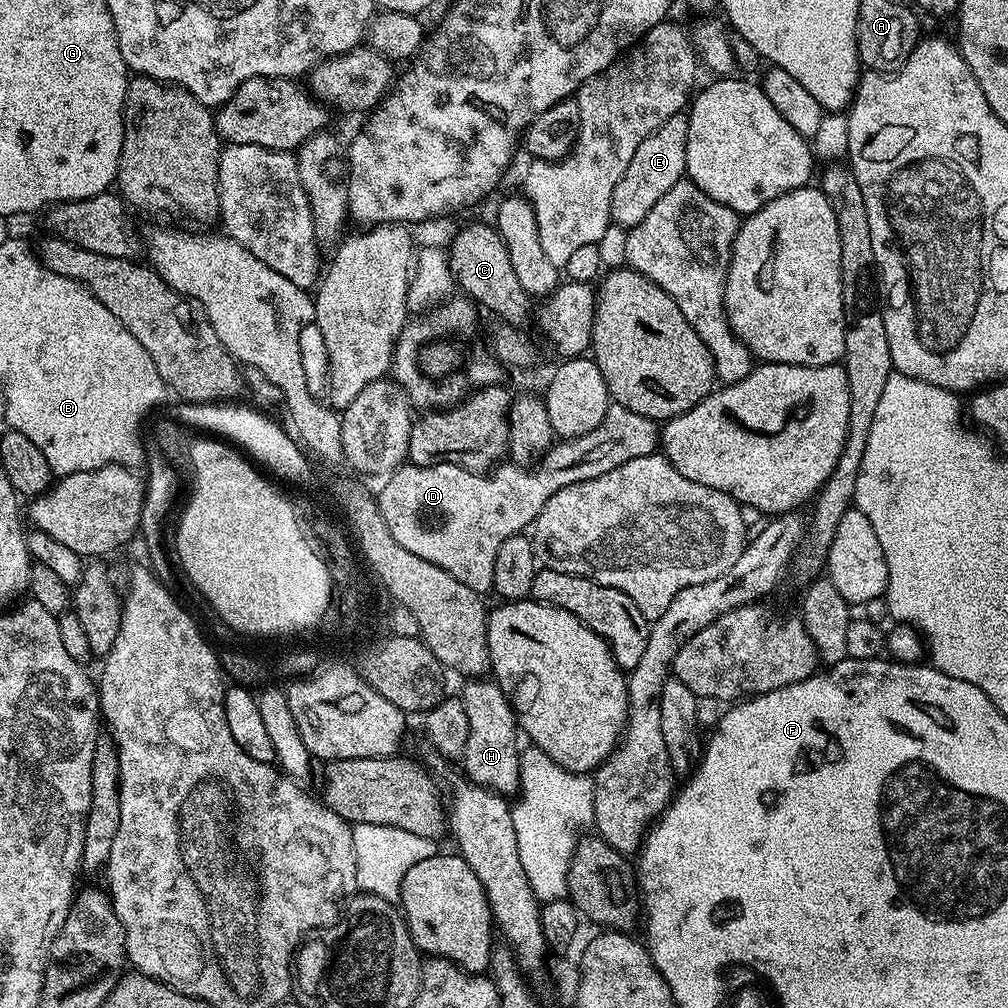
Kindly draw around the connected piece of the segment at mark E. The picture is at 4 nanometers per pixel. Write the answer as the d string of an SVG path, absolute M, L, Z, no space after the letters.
M681 114L666 118L658 130L651 132L634 150L634 158L630 158L630 166L626 166L626 174L618 178L618 186L614 186L614 194L610 202L612 211L612 224L618 226L621 224L624 230L633 228L646 214L650 214L654 202L670 190L686 176L686 138L688 137L688 117Z

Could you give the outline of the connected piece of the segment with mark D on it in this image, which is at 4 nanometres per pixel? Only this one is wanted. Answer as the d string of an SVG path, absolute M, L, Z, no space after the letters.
M612 402L606 410L606 418L602 418L602 422L598 422L590 434L553 443L539 457L540 465L537 468L526 468L523 463L504 462L487 474L481 474L453 464L435 464L423 468L411 462L405 463L383 481L384 489L378 492L380 513L398 546L410 550L410 554L418 554L418 558L426 558L426 562L434 562L434 566L446 570L446 574L454 574L454 578L470 586L470 590L484 594L492 588L498 546L502 546L506 538L521 535L524 527L527 524L529 527L539 516L542 506L546 506L551 496L571 484L598 478L634 458L653 455L657 451L660 434L657 421L634 414L634 410L626 410L626 406Z

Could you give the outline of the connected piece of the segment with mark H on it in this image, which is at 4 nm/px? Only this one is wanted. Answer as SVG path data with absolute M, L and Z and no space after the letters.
M472 678L459 693L466 706L466 718L470 718L470 738L466 738L466 750L462 757L463 775L474 784L481 784L493 792L515 793L520 787L521 745L516 745L518 725L516 713L508 703L508 693L500 689L492 678Z

